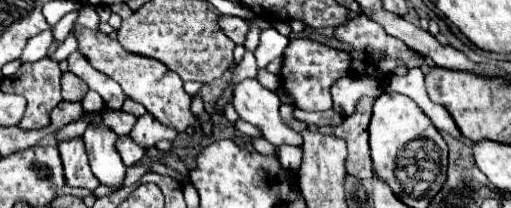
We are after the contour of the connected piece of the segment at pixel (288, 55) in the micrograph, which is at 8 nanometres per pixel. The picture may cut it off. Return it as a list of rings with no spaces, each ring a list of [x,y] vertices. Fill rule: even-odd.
[[[295,39],[287,45],[283,53],[281,83],[287,89],[287,93],[293,95],[295,107],[303,111],[327,111],[333,107],[329,93],[331,83],[335,83],[339,75],[349,75],[349,71],[351,71],[351,61],[345,51],[337,51],[309,39]]]

